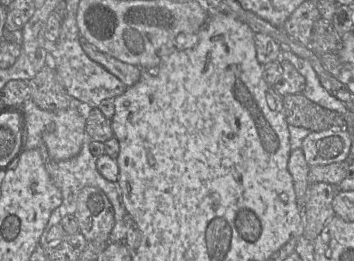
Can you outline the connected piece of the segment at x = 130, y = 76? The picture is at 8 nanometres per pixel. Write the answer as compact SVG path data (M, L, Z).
M80 36L80 43L86 54L95 62L103 66L115 75L128 88L136 84L140 79L141 69L135 65L124 63L106 53L101 52L95 46Z

